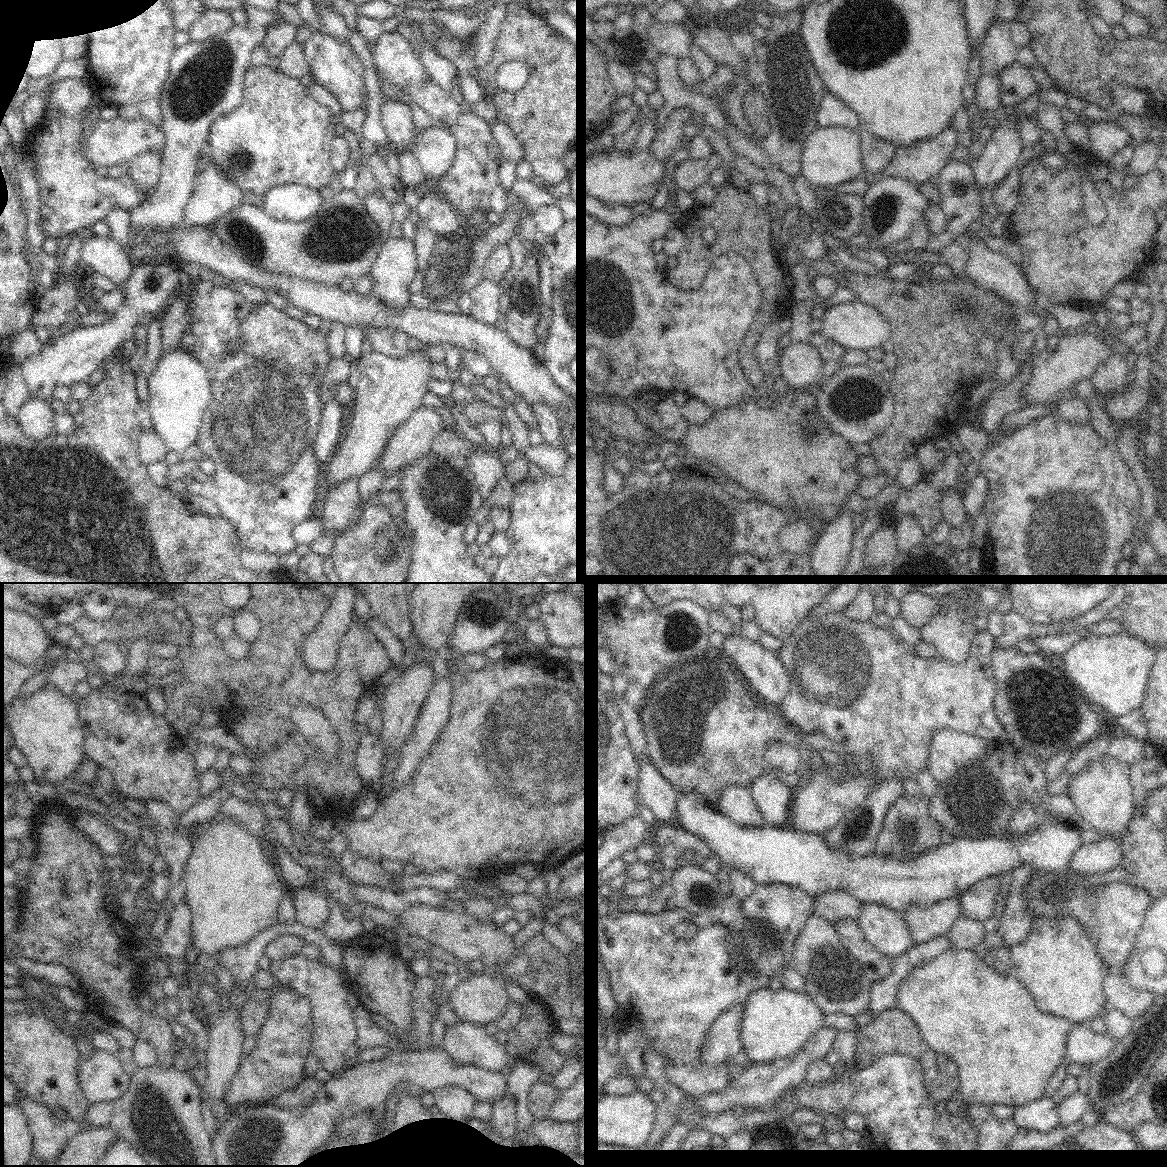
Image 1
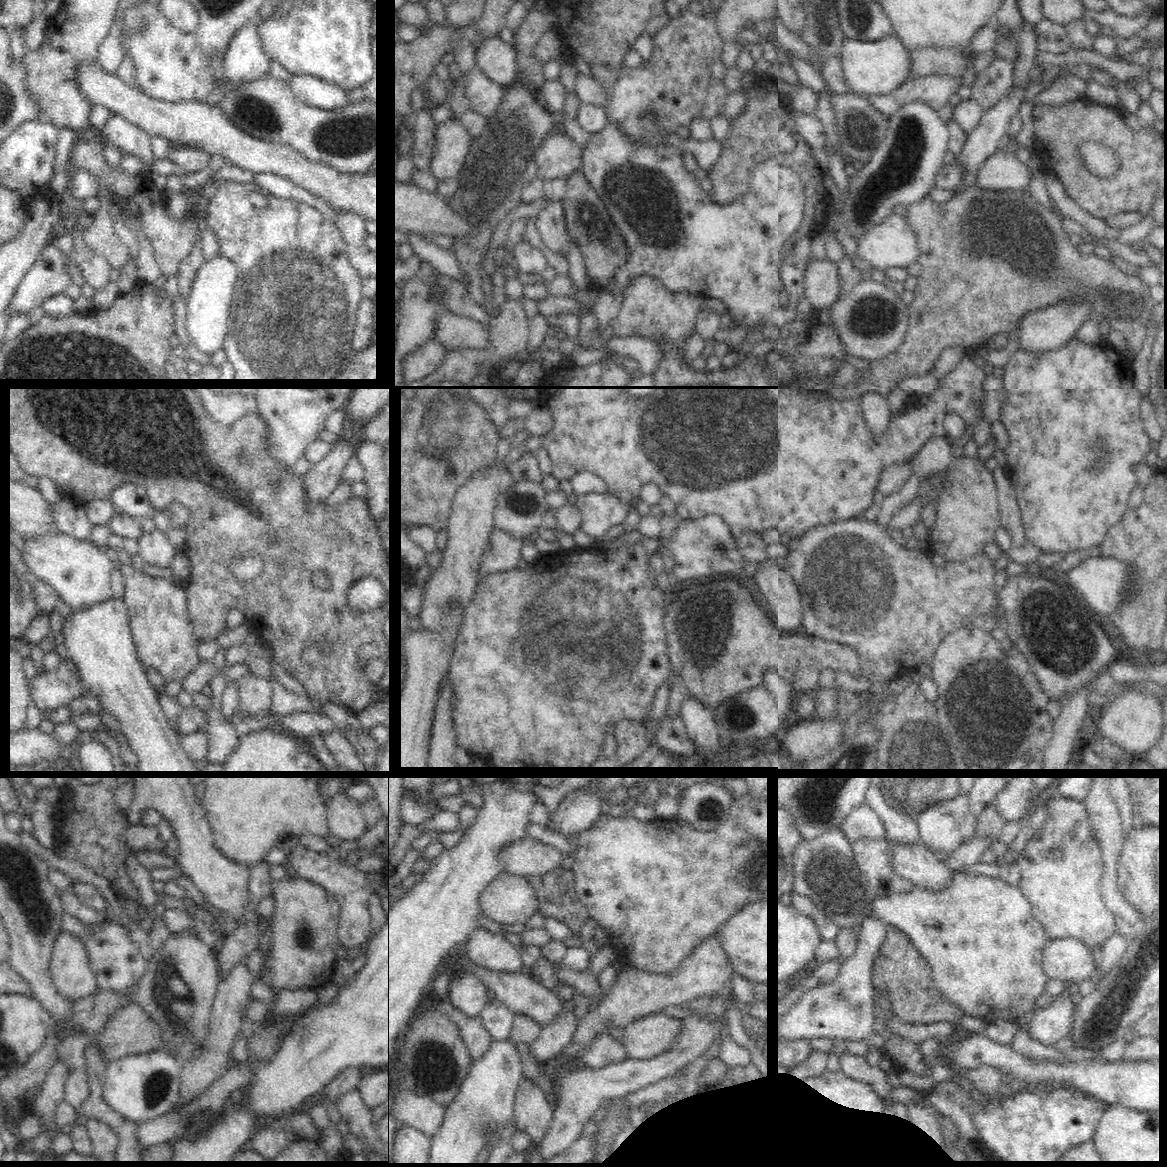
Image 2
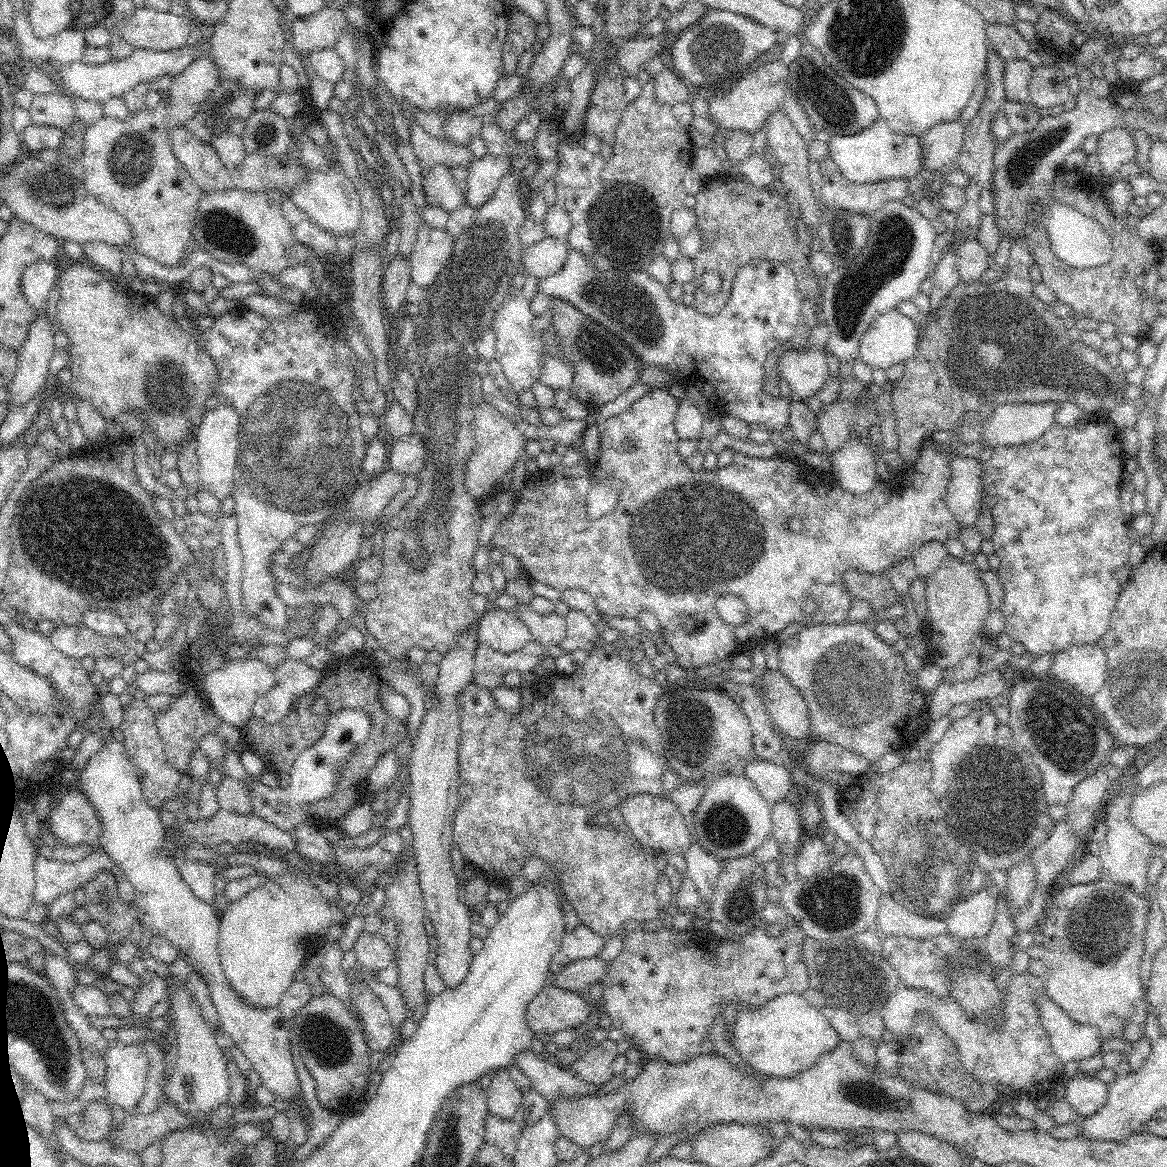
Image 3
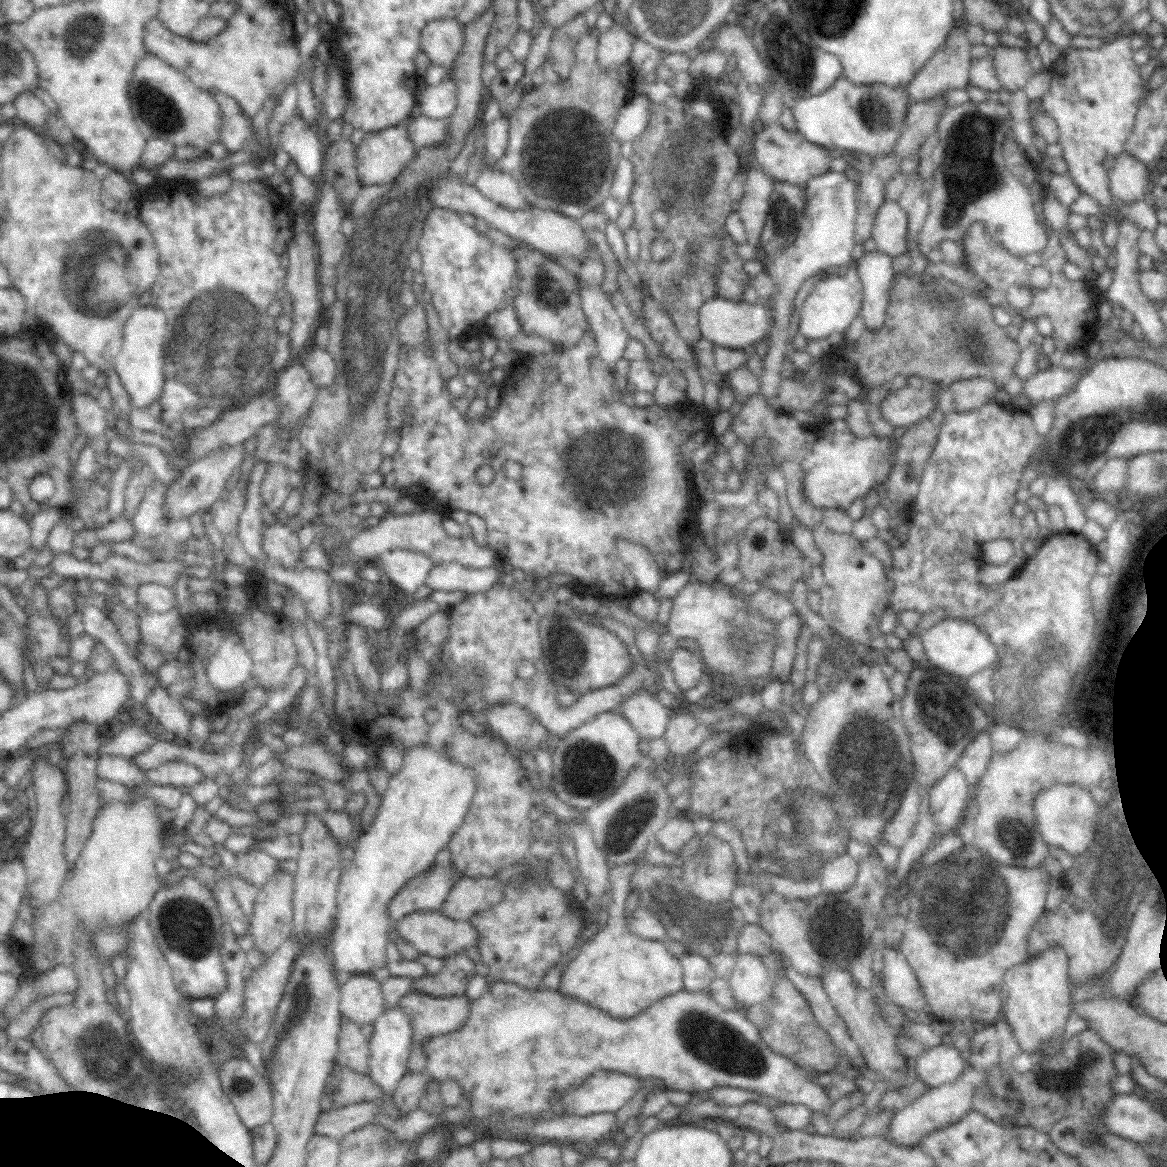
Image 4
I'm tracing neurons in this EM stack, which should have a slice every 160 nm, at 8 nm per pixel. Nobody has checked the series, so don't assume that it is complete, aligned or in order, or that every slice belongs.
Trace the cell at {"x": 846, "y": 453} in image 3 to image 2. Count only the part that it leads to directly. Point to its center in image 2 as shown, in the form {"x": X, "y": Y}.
{"x": 877, "y": 415}

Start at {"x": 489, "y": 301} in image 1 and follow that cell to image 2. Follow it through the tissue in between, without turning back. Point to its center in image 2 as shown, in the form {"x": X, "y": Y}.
{"x": 550, "y": 221}

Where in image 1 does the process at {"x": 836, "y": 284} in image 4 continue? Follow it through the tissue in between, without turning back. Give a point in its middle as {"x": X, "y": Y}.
{"x": 855, "y": 326}

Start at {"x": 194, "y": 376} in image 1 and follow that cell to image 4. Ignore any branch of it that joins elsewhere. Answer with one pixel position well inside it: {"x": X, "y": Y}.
{"x": 139, "y": 363}

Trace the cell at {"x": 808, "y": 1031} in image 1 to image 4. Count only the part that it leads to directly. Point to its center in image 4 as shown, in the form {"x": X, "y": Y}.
{"x": 624, "y": 975}

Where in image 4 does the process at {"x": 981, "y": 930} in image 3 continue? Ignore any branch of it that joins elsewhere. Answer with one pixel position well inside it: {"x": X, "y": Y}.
{"x": 841, "y": 875}

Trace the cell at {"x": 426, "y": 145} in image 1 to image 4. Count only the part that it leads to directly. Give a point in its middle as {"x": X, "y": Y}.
{"x": 439, "y": 102}

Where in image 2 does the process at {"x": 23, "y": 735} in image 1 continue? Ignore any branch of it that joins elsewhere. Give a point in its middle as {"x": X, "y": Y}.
{"x": 98, "y": 640}

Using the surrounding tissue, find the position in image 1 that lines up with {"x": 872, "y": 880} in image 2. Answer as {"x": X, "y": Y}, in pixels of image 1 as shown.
{"x": 866, "y": 960}

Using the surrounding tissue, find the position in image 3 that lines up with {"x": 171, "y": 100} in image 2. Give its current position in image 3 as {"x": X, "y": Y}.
{"x": 165, "y": 238}

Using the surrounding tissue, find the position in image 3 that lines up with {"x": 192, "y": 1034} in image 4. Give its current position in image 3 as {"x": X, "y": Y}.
{"x": 345, "y": 1135}

